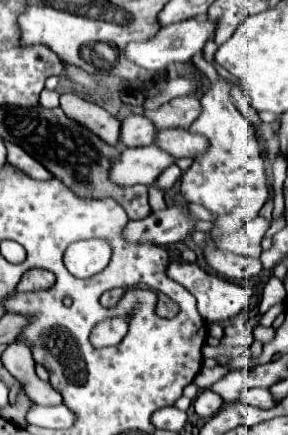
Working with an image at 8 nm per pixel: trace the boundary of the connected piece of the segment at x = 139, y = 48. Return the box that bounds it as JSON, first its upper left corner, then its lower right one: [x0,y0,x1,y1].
[127,18,215,72]

